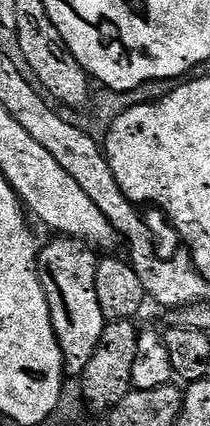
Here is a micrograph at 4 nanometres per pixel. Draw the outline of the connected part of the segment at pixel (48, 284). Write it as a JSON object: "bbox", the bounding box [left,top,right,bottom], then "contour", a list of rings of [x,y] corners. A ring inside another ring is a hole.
{"bbox":[38,235,105,374],"contour":[[[63,235],[57,236],[48,246],[38,253],[38,276],[40,286],[46,295],[46,303],[50,311],[50,319],[54,327],[54,335],[58,339],[58,347],[64,356],[64,368],[69,374],[83,374],[86,363],[94,355],[98,343],[102,339],[105,319],[102,307],[98,307],[96,291],[95,256],[87,253],[85,242]]]}

